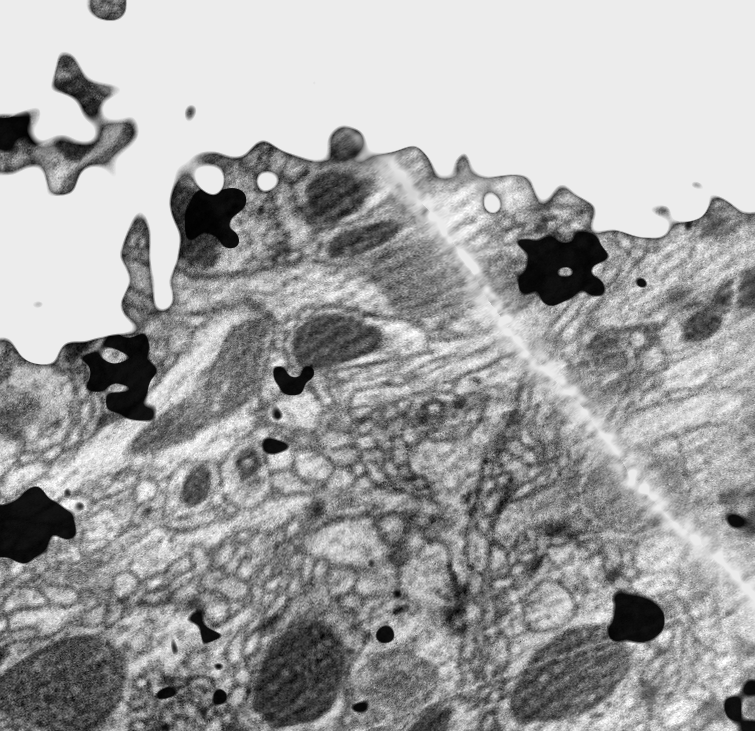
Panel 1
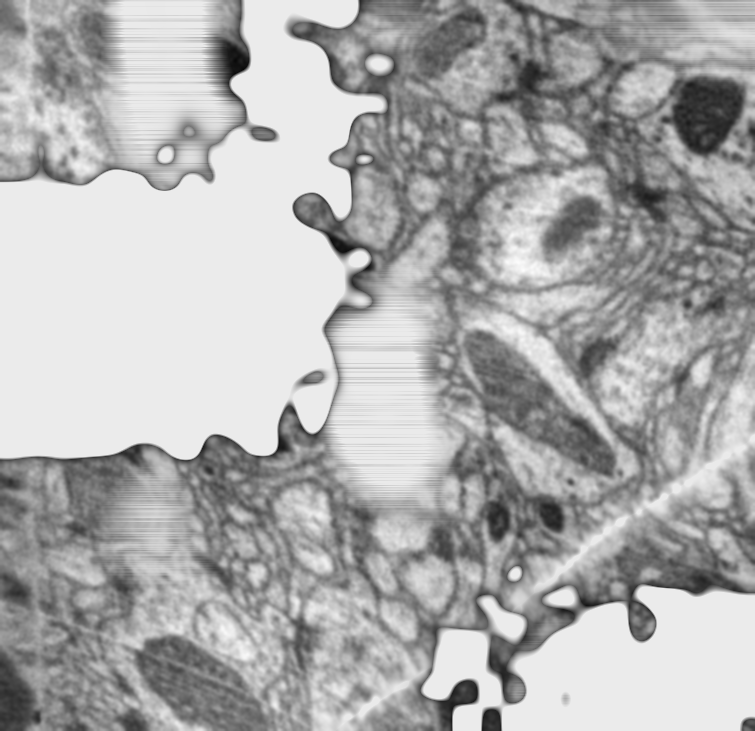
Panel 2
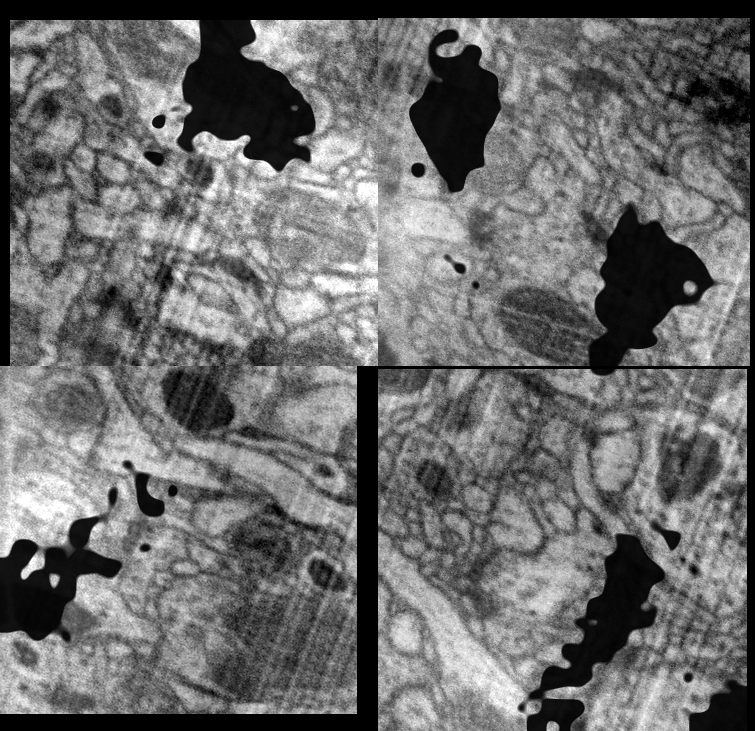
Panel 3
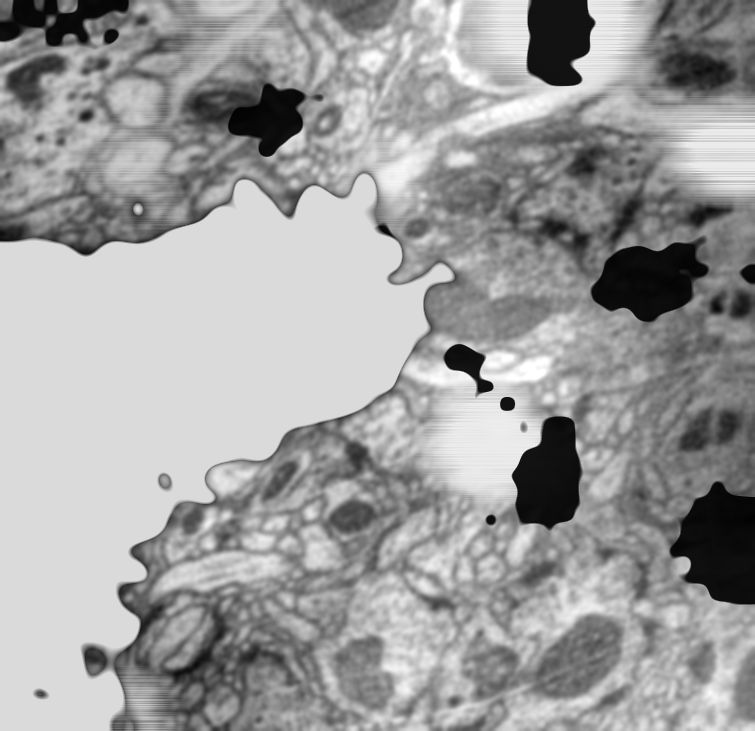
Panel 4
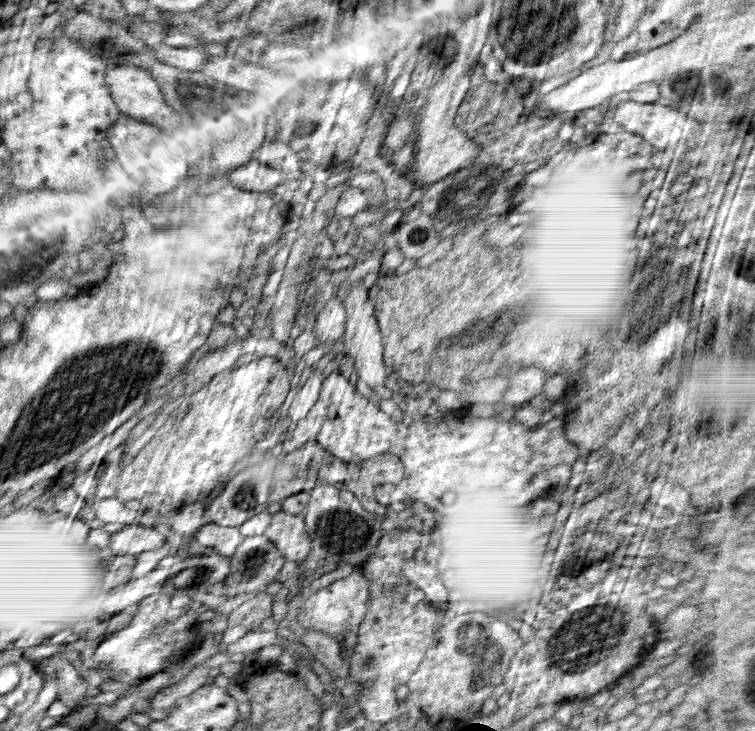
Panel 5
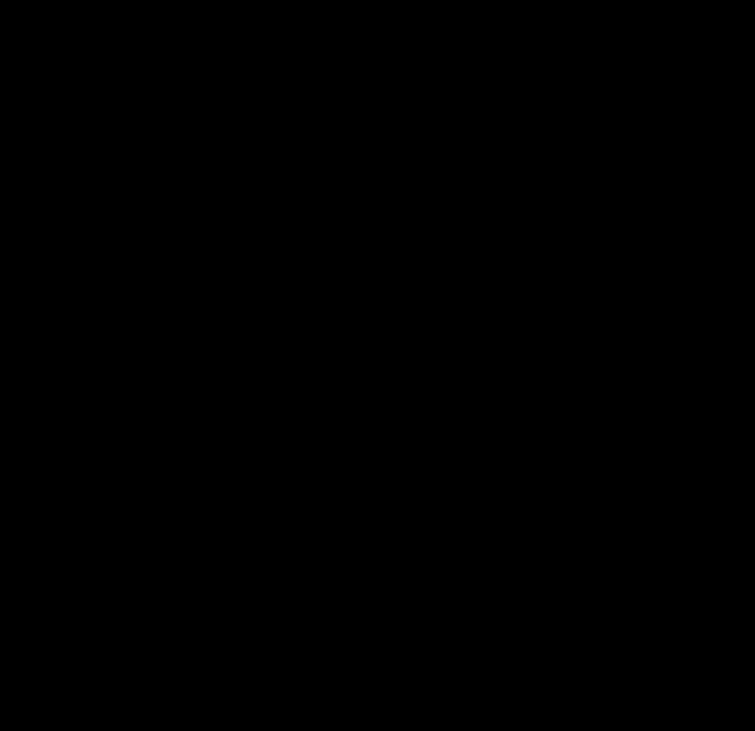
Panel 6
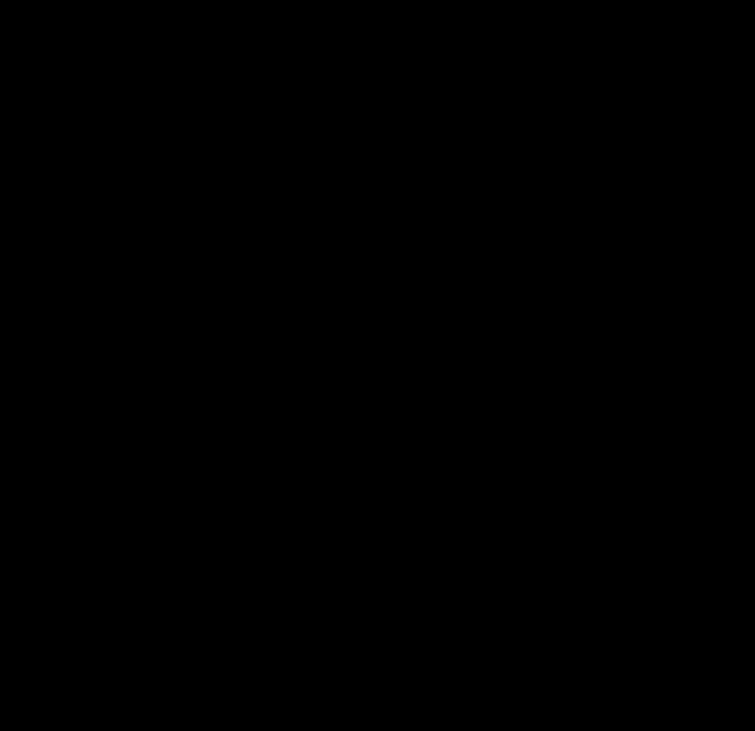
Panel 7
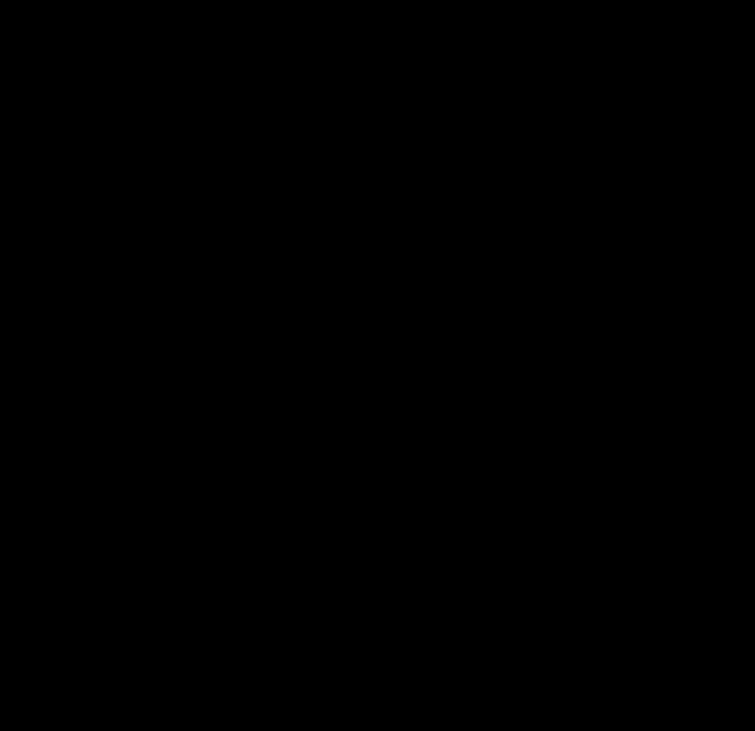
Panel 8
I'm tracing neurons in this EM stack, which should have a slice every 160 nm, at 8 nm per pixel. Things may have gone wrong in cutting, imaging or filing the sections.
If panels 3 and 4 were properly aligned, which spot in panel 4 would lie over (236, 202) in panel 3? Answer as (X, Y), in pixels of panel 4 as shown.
(163, 544)

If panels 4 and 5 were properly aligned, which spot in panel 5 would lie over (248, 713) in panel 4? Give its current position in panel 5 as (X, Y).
(248, 724)

